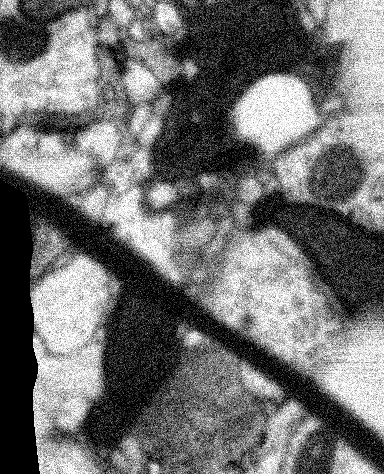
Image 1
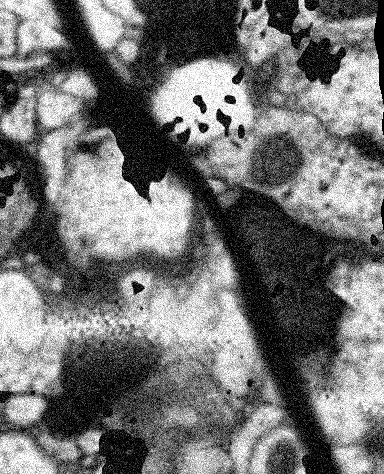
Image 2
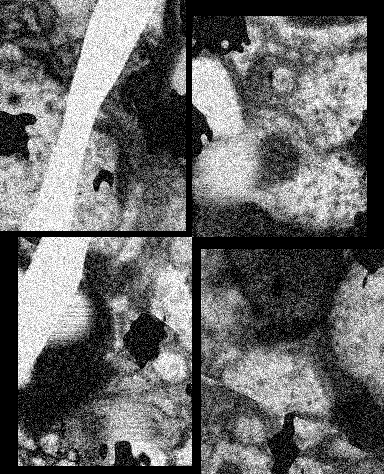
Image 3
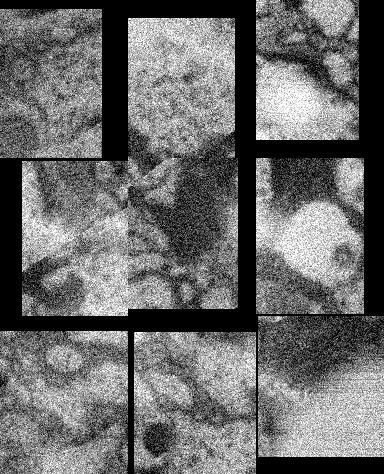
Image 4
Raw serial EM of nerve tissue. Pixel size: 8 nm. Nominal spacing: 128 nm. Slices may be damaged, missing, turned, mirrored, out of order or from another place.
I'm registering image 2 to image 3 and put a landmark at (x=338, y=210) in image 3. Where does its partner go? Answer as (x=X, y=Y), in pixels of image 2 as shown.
(x=344, y=206)

